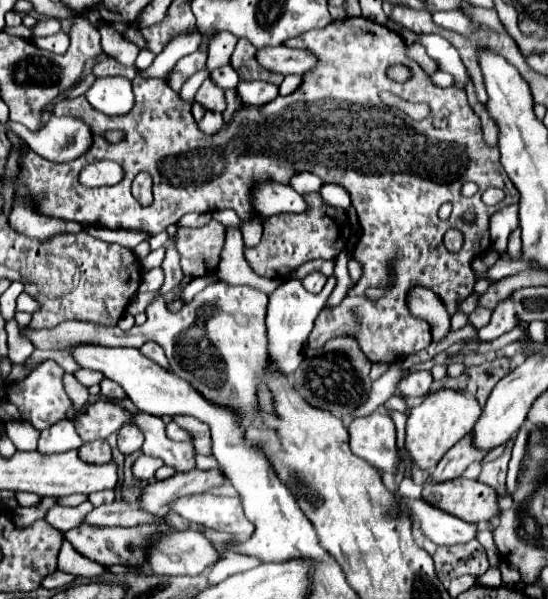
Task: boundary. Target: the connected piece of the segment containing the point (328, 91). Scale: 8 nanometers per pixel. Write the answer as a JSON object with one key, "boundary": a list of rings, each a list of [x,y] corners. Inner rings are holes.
{"boundary":[[[353,17],[353,19],[343,19],[343,21],[331,21],[331,25],[315,31],[307,31],[295,39],[289,39],[285,43],[287,47],[299,47],[299,49],[311,49],[311,53],[317,53],[317,67],[303,77],[303,85],[287,95],[287,97],[277,97],[271,101],[271,105],[263,105],[263,109],[251,109],[249,105],[243,105],[225,125],[219,133],[215,135],[205,135],[197,129],[191,115],[191,107],[185,107],[185,103],[179,101],[177,93],[167,87],[165,81],[159,79],[133,79],[133,93],[135,93],[135,107],[131,113],[120,116],[109,116],[95,111],[87,99],[75,97],[71,101],[57,101],[53,107],[55,115],[73,115],[81,117],[93,131],[93,145],[91,149],[69,163],[53,163],[37,153],[29,151],[23,159],[23,169],[17,175],[17,185],[21,193],[35,197],[37,209],[43,215],[49,217],[59,217],[59,219],[69,219],[77,221],[81,225],[99,225],[107,229],[135,229],[143,231],[149,237],[161,233],[167,229],[171,223],[179,221],[185,213],[207,213],[215,209],[233,209],[243,221],[255,219],[255,207],[253,207],[253,191],[259,183],[273,179],[277,183],[289,185],[291,177],[303,171],[315,173],[321,177],[325,183],[335,183],[341,185],[349,191],[351,203],[357,209],[361,217],[361,237],[359,243],[355,245],[353,257],[363,263],[363,275],[361,279],[353,285],[353,289],[347,293],[347,297],[341,301],[339,307],[333,309],[323,309],[319,317],[315,319],[315,327],[309,335],[309,347],[317,349],[325,345],[329,339],[349,333],[353,335],[363,353],[371,363],[393,363],[399,357],[413,355],[429,347],[431,343],[431,333],[429,333],[429,323],[413,317],[405,305],[405,295],[407,289],[413,285],[423,285],[429,287],[433,293],[437,293],[447,307],[449,315],[457,313],[457,307],[463,299],[467,299],[473,293],[475,287],[475,275],[471,271],[471,261],[481,253],[491,247],[489,243],[489,217],[491,213],[499,211],[505,205],[517,203],[519,201],[519,191],[515,185],[511,185],[511,179],[507,177],[501,161],[500,153],[497,149],[491,149],[485,145],[483,133],[481,133],[481,123],[479,117],[473,113],[473,109],[467,103],[467,97],[461,89],[441,89],[433,87],[429,81],[429,75],[423,75],[423,69],[415,63],[409,61],[409,57],[403,51],[403,39],[399,33],[377,25],[369,19],[363,17]],[[393,65],[405,65],[411,69],[411,79],[397,83],[387,77],[387,69]],[[381,91],[391,91],[391,93],[405,93],[407,101],[413,103],[427,103],[431,113],[423,121],[413,121],[411,119],[411,133],[409,133],[409,117],[403,115],[403,111],[395,107],[387,107],[381,99]],[[121,129],[125,137],[119,143],[109,143],[105,139],[107,131]],[[99,159],[111,159],[115,163],[121,163],[125,177],[121,183],[113,187],[85,187],[79,183],[79,173],[85,165],[93,163]],[[139,171],[147,171],[153,177],[153,205],[143,207],[131,193],[131,183]],[[473,181],[479,185],[479,193],[471,199],[461,195],[463,183]],[[487,187],[501,187],[505,191],[505,199],[493,207],[487,207],[481,201],[481,195]],[[443,203],[451,203],[455,207],[455,219],[451,217],[449,221],[439,221],[437,211]],[[473,211],[473,223],[465,221],[465,213]],[[449,227],[455,227],[463,233],[465,243],[461,251],[451,253],[443,245],[443,235]],[[393,259],[395,267],[395,285],[389,289],[379,301],[371,303],[365,297],[367,287],[385,287],[387,283],[387,267]]]}

